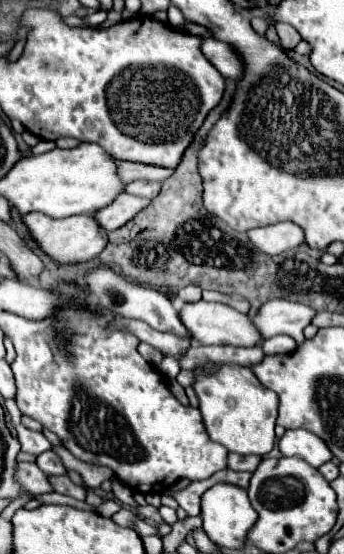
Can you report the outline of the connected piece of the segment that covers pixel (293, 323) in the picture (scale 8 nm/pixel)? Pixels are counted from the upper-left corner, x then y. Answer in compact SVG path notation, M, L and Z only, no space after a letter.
M270 300L256 314L256 326L262 334L262 340L268 340L278 334L292 336L297 345L304 342L302 330L312 322L318 312L306 304L290 300Z

